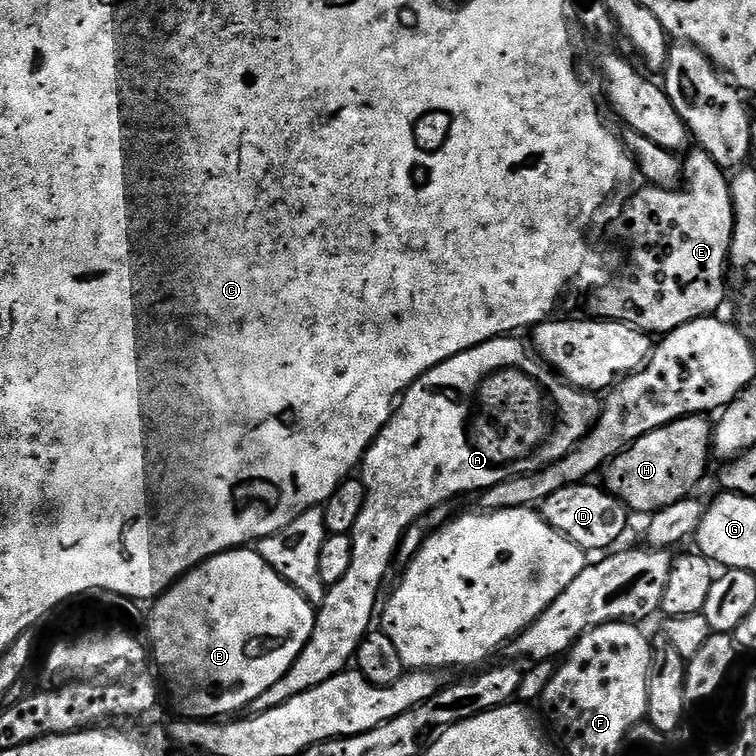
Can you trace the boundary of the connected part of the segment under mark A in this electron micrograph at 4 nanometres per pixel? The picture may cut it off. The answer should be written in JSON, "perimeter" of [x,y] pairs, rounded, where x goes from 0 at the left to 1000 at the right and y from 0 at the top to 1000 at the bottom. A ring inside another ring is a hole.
{"perimeter":[[[676,443],[655,444],[611,468],[601,468],[601,474],[590,474],[590,479],[558,495],[529,525],[516,558],[511,558],[508,567],[495,579],[479,610],[484,664],[463,705],[468,739],[463,742],[452,770],[438,774],[429,794],[418,804],[415,839],[410,839],[410,849],[405,849],[399,865],[394,865],[389,881],[378,886],[374,897],[362,902],[362,907],[357,907],[352,918],[341,918],[341,923],[336,923],[331,934],[332,946],[340,947],[352,939],[362,939],[362,934],[384,929],[389,918],[405,918],[405,913],[415,913],[415,907],[437,902],[437,897],[456,888],[467,877],[474,854],[493,829],[492,813],[496,810],[499,813],[500,800],[504,798],[503,782],[507,780],[508,766],[519,751],[519,739],[525,739],[532,712],[548,689],[581,667],[602,663],[602,656],[608,656],[612,651],[635,653],[669,632],[687,630],[689,624],[702,624],[701,601],[712,601],[714,619],[717,606],[745,604],[738,571],[738,532],[743,534],[743,540],[749,540],[749,516],[735,505],[725,513],[720,503],[704,495],[704,489],[709,489],[712,495],[720,478],[694,451],[693,456],[683,448],[688,447],[679,447]]]}

